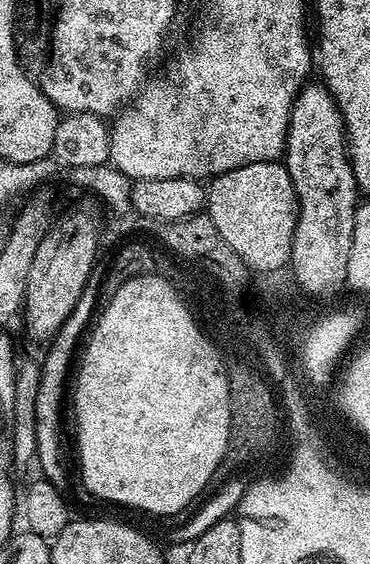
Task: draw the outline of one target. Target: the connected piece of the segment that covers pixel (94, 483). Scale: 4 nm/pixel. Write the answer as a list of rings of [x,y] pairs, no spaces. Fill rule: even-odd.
[[[156,272],[151,273],[149,278],[141,282],[128,282],[128,287],[120,290],[117,303],[107,304],[104,311],[103,309],[99,311],[100,326],[91,327],[87,335],[88,343],[86,343],[86,338],[82,353],[78,358],[80,371],[77,374],[75,371],[74,374],[74,382],[76,378],[76,450],[80,453],[80,478],[84,481],[85,488],[94,497],[101,498],[104,502],[133,506],[134,509],[145,510],[148,514],[176,514],[179,510],[186,509],[207,488],[208,481],[215,476],[224,453],[226,453],[225,458],[229,453],[232,437],[231,400],[234,394],[230,389],[230,378],[226,373],[226,366],[224,370],[225,359],[216,344],[208,347],[208,341],[200,338],[200,330],[192,326],[190,315],[184,314],[184,306],[176,303],[176,298],[180,293],[177,287],[172,287],[166,279],[159,278]]]

